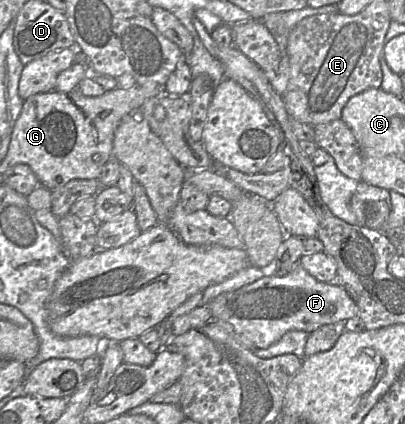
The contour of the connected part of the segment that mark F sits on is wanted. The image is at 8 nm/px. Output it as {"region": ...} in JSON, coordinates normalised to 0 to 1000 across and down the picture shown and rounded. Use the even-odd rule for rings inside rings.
{"region":[[[741,620],[704,651],[652,649],[593,682],[543,693],[516,717],[523,743],[541,764],[602,818],[657,823],[689,804],[704,785],[741,778],[768,785],[798,767],[849,762],[881,745],[881,719],[862,691],[832,665],[802,667],[770,653]]]}

